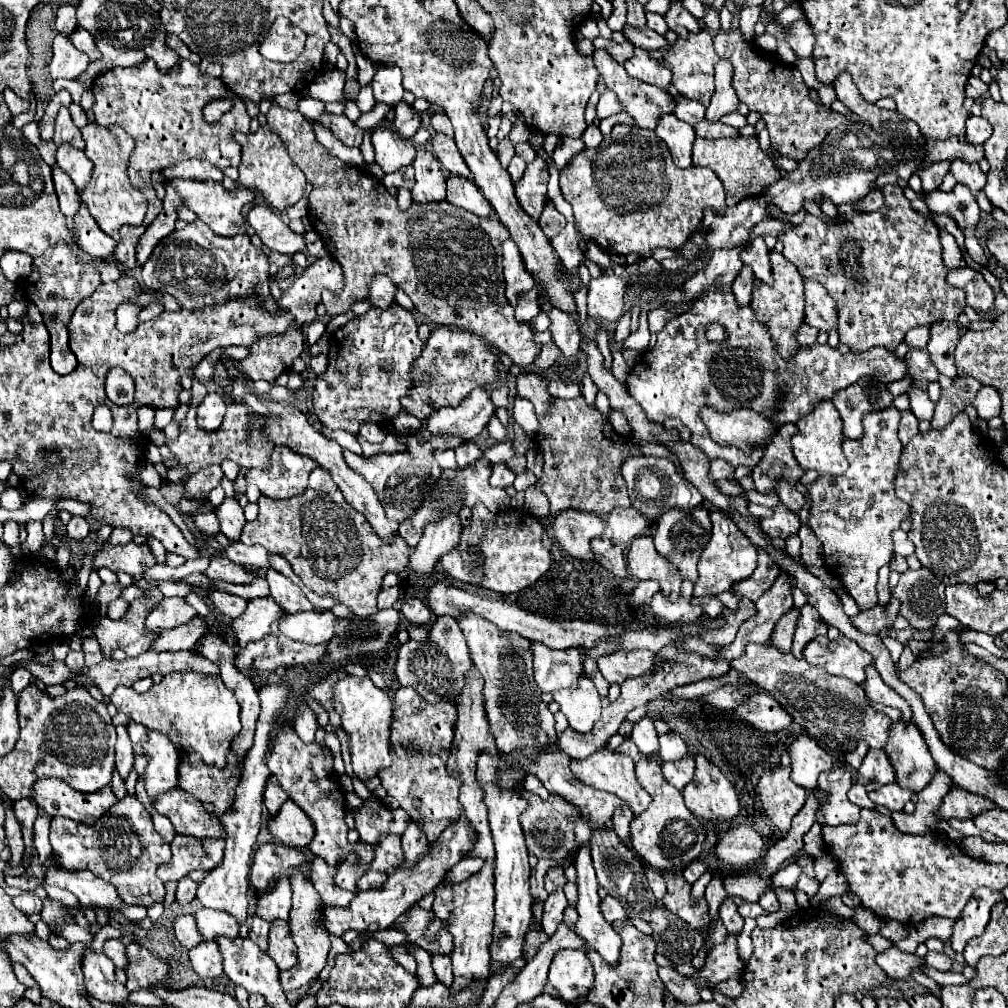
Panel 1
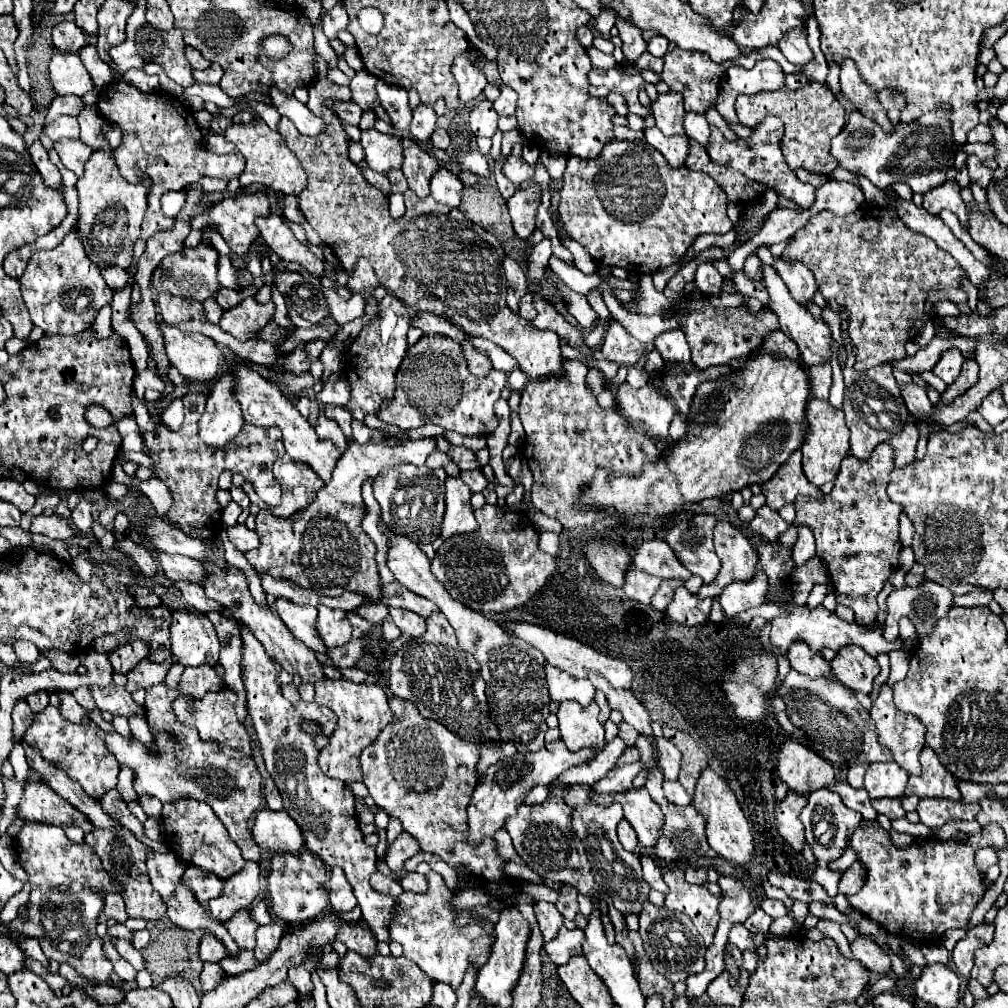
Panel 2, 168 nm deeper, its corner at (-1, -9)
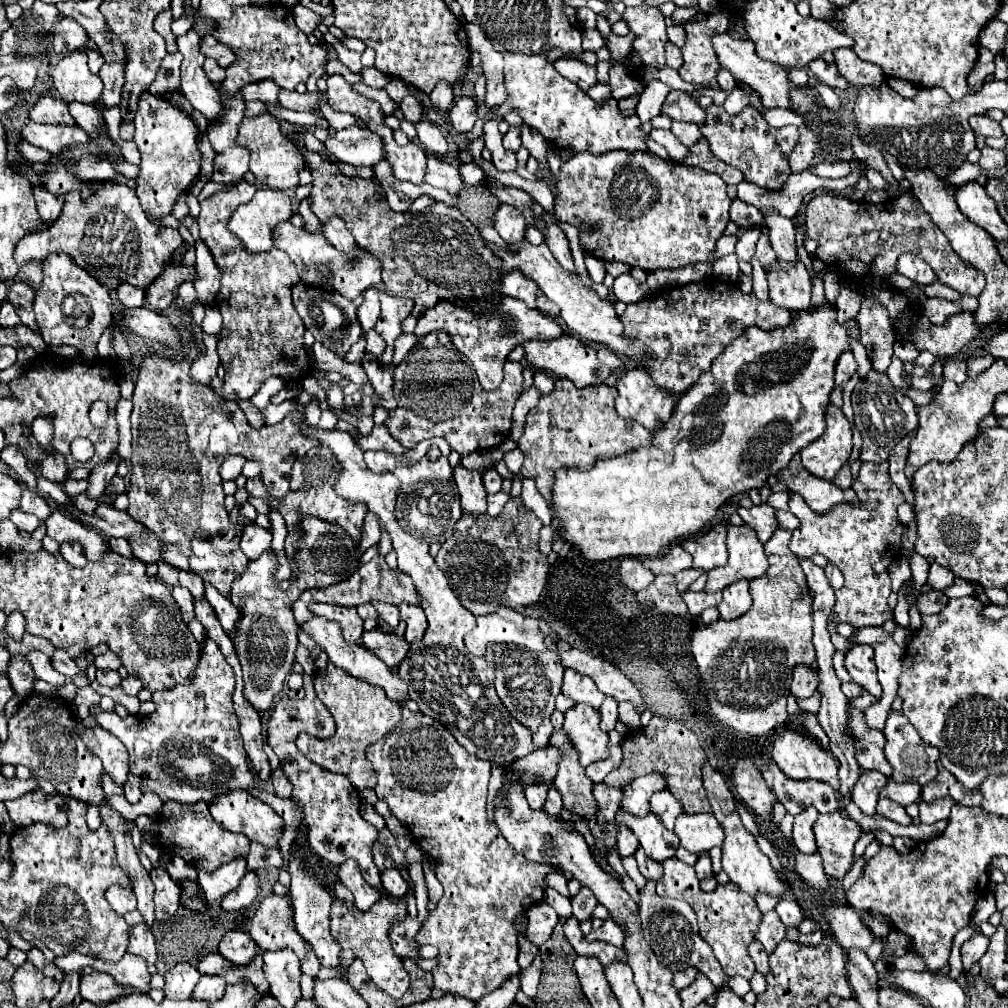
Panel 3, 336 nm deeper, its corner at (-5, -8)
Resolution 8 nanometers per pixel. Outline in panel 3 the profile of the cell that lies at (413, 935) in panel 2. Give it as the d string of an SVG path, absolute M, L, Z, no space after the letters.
M402 707L400 723L388 731L384 739L366 749L366 759L372 763L378 777L378 785L374 787L378 799L386 801L392 815L402 825L410 827L420 849L428 857L436 859L436 875L444 885L444 897L438 901L436 909L428 913L428 917L422 921L420 933L414 937L418 945L428 943L438 947L438 967L432 971L434 987L430 997L436 999L444 993L482 997L492 993L508 975L520 969L516 961L518 935L512 925L518 915L524 915L528 907L536 903L536 897L544 899L544 877L552 873L552 869L520 857L504 839L500 829L486 819L486 795L492 765L464 751L464 747L448 729L444 729L440 721L420 711L412 713L408 707Z

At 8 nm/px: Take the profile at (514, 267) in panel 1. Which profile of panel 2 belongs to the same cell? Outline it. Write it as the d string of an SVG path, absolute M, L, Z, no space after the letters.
M510 256L504 258L504 272L506 272L506 286L508 286L508 298L506 298L508 308L518 312L518 302L528 292L526 274L524 274L522 266L516 260L512 260Z

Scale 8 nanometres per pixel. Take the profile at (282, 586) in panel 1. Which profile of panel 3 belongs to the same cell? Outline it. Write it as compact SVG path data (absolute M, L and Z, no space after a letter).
M314 615L312 619L304 621L304 623L300 625L300 629L302 629L304 633L308 633L308 635L316 641L316 645L328 655L330 663L334 663L336 667L344 669L346 673L352 673L352 677L358 677L358 679L364 679L366 683L372 683L372 685L382 687L382 689L388 693L388 697L390 697L392 701L400 701L400 699L404 699L404 697L408 695L408 687L404 685L404 681L400 681L398 675L392 675L392 673L388 671L388 665L386 665L386 663L382 663L376 655L372 655L370 651L366 651L366 649L360 647L358 643L346 643L346 641L344 641L344 637L342 637L342 633L340 633L340 625L328 621L326 617Z

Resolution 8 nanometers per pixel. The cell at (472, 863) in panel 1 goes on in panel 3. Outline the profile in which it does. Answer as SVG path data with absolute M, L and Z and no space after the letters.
M554 871L554 873L548 873L548 875L546 875L546 885L548 885L548 887L556 889L560 895L566 895L566 897L570 897L566 883L568 883L568 881L566 881L564 873L558 873L558 871Z

